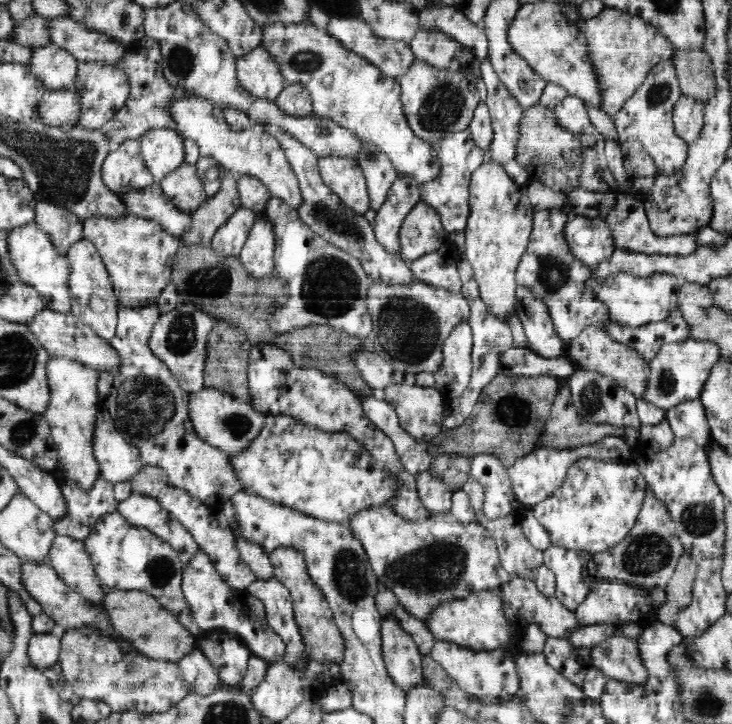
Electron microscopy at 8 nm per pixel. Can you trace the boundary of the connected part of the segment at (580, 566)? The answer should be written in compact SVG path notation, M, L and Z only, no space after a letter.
M550 544L548 550L544 550L544 565L554 572L556 576L555 598L562 605L566 605L570 611L575 611L577 606L582 604L590 594L591 589L603 579L597 571L596 562L590 553L583 551L566 550Z

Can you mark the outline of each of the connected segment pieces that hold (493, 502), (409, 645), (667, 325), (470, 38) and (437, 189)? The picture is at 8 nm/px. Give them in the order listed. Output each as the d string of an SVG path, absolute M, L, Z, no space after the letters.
M494 454L470 457L470 475L485 488L484 514L489 519L519 516L525 508L512 490L507 467Z
M394 617L381 622L382 656L395 687L405 696L421 686L423 675L423 655L406 630L398 625Z
M674 310L666 320L650 322L640 328L615 326L607 323L605 330L614 340L629 345L650 363L663 344L677 343L689 337L687 322Z
M426 4L418 14L419 28L443 32L463 44L482 64L489 53L488 35L483 23L474 24L453 5Z
M469 129L454 132L431 146L434 149L436 162L439 163L439 173L438 176L420 185L421 200L438 213L445 232L448 234L465 232L467 218L470 216L469 182L471 174L487 161L486 153L477 146Z

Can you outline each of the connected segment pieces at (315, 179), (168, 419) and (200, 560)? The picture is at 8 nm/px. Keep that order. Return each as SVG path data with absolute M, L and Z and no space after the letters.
M262 127L278 140L282 146L287 160L297 176L298 184L301 190L302 202L296 209L299 220L306 224L312 231L320 235L327 243L333 244L348 254L354 256L362 264L363 269L367 272L369 280L374 282L391 284L391 286L408 286L416 282L413 272L410 271L408 262L402 260L402 257L396 253L391 253L378 242L373 227L361 213L356 213L352 208L342 203L342 199L332 192L332 189L324 183L318 168L318 156L311 152L298 141L289 139L282 131L274 128Z
M157 303L142 308L125 308L117 312L116 334L109 343L118 356L119 365L112 370L99 372L97 391L100 403L111 414L113 425L124 440L137 447L142 464L164 469L172 487L187 490L207 505L219 506L230 502L230 497L243 488L240 487L239 480L231 474L231 467L227 464L229 455L198 438L188 414L189 393L180 388L170 369L156 359L150 350L149 338L160 315Z
M199 549L198 552L193 553L189 562L185 565L181 564L180 574L183 596L190 605L194 621L202 632L226 630L234 633L234 636L248 647L253 656L264 659L268 664L278 663L278 660L282 659L286 652L286 643L270 627L262 600L246 594L245 590L242 590L240 598L236 598L237 590L231 588L220 577L206 552Z

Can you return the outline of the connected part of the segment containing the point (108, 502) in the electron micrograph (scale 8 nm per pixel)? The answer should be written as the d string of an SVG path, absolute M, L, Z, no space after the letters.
M59 467L53 475L60 485L67 506L67 513L53 521L56 533L83 541L92 532L100 516L117 511L114 484L101 473L98 473L92 488L87 491L80 489L78 483L63 478Z

